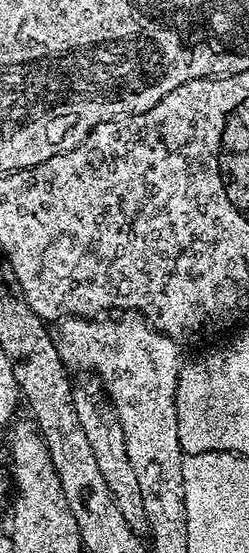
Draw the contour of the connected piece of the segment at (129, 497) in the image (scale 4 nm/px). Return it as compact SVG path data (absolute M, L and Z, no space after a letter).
M95 395L74 396L77 421L81 421L81 429L85 429L85 437L89 437L89 446L93 449L93 457L97 457L97 465L101 468L101 477L105 477L105 485L121 511L129 529L136 533L147 531L147 518L145 505L141 501L141 489L137 485L137 473L133 473L133 465L127 456L123 431L120 429L119 420L115 418L110 406L102 398Z

